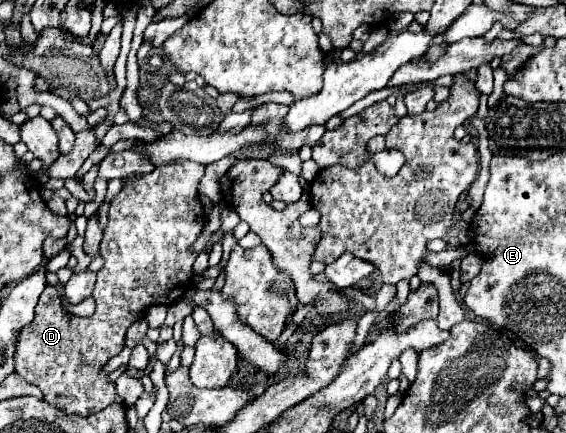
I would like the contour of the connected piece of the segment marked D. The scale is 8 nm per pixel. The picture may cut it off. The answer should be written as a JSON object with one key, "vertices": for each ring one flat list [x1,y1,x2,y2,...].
{"vertices":[[184,161,184,163,172,163,172,165,162,165,162,169,154,169,152,173,146,173,146,175,132,175,132,177,126,177,122,179,124,185,120,189,120,193,110,201,110,211,108,211,108,227,104,229,104,235,102,235,102,243,100,243,100,255,104,259,104,267,98,271,98,279,96,279,96,287,94,287,94,299,96,299,96,313,88,319,66,319,64,313,62,313,62,307,60,307,60,301,58,301,58,293,56,293,56,287,46,287,42,291,42,297,38,299,38,305,36,305,36,315,34,315,34,321,30,325,26,325,26,329,22,329,20,337,18,337,18,345,16,345,16,373,20,377,24,377,26,381,30,381,32,385,36,385,42,393,44,393,44,399,60,409,64,409,66,413,76,413,76,415,90,415,90,413,98,413,100,409,104,409,106,405,110,403,120,403,122,399,114,393,114,385,106,381,106,377,100,377,98,371,102,365,106,365,106,361,114,355,118,355,122,349,124,349,124,335,126,335,126,329,138,321,144,313,144,309,148,309,150,305,172,305,176,303,178,299,184,297,184,293,190,289,192,281,194,281,194,273,192,273,192,263,194,263,194,255,188,251,188,247,198,239,198,235,202,233,202,227,206,223,206,213,204,213,204,207,200,205,198,201,198,183,204,175,204,165,198,165,198,163,192,163,192,161]]}

